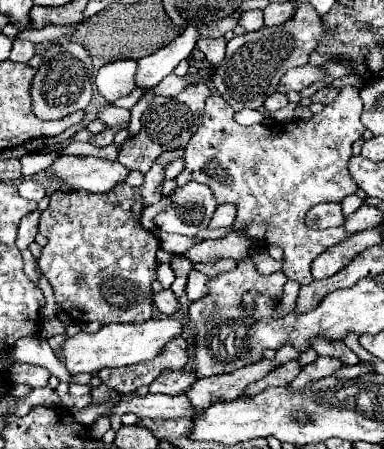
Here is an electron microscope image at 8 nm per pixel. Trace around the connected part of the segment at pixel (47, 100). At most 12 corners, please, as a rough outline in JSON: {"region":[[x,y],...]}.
{"region":[[70,40],[44,52],[32,112],[60,120],[92,98],[92,58]]}

